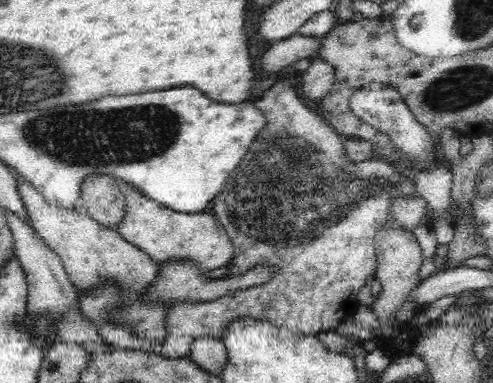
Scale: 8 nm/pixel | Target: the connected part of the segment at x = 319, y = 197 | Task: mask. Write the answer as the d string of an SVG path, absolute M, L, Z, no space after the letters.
M277 83L263 95L259 97L257 101L253 101L255 107L261 111L261 113L267 117L267 125L265 129L259 133L259 137L255 137L253 145L249 147L245 159L239 163L239 167L229 175L221 195L215 199L215 205L213 205L213 211L217 213L215 217L219 220L219 223L227 230L228 236L231 238L234 247L234 264L229 271L227 278L236 277L246 272L253 271L259 264L264 264L269 267L269 272L273 273L273 277L269 279L267 283L261 283L259 286L250 286L246 290L235 290L230 292L229 295L215 298L213 301L195 302L175 304L174 307L170 306L166 312L166 335L162 337L161 343L148 343L147 340L140 339L137 335L132 335L132 328L127 324L120 324L121 327L111 327L109 325L99 325L98 334L105 342L107 346L114 346L117 350L142 350L143 352L149 352L159 354L166 358L183 358L187 356L190 351L191 344L199 336L209 336L216 340L221 340L225 335L226 324L230 321L237 320L239 317L250 317L251 319L270 321L281 328L286 328L292 332L299 332L300 335L309 336L317 335L319 332L327 331L328 329L334 329L339 326L341 321L346 317L353 316L355 310L360 305L357 300L357 293L361 291L361 287L365 285L367 276L370 273L376 272L376 249L375 249L375 234L384 226L388 225L388 222L395 222L394 217L391 214L391 203L393 198L403 199L408 197L420 196L416 190L415 176L401 171L396 166L392 166L387 161L381 158L375 157L371 160L364 162L354 162L349 159L347 152L345 152L345 138L341 136L337 131L333 131L333 127L327 127L325 123L321 123L321 116L315 114L313 111L309 111L309 108L303 107L301 99L297 97L297 93L291 89L291 87L285 87L283 83Z

